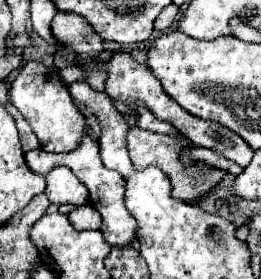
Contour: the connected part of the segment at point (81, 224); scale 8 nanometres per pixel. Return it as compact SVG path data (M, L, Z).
M89 204L79 206L75 212L71 212L69 220L77 230L99 230L101 228L99 212Z

